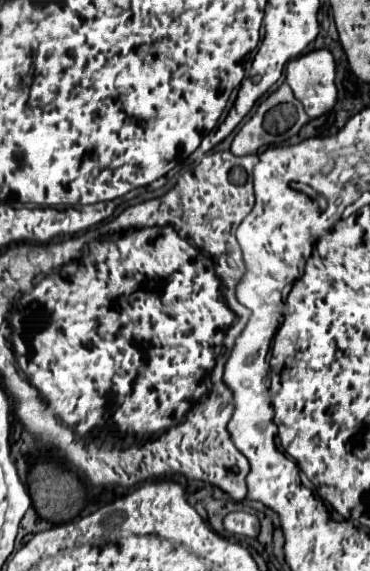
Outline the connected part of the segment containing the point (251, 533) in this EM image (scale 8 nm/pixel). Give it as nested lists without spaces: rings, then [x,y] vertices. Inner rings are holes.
[[[237,511],[237,513],[229,513],[225,517],[225,529],[229,533],[235,535],[245,535],[245,537],[257,537],[259,535],[259,517],[253,513],[245,513],[245,511]]]

